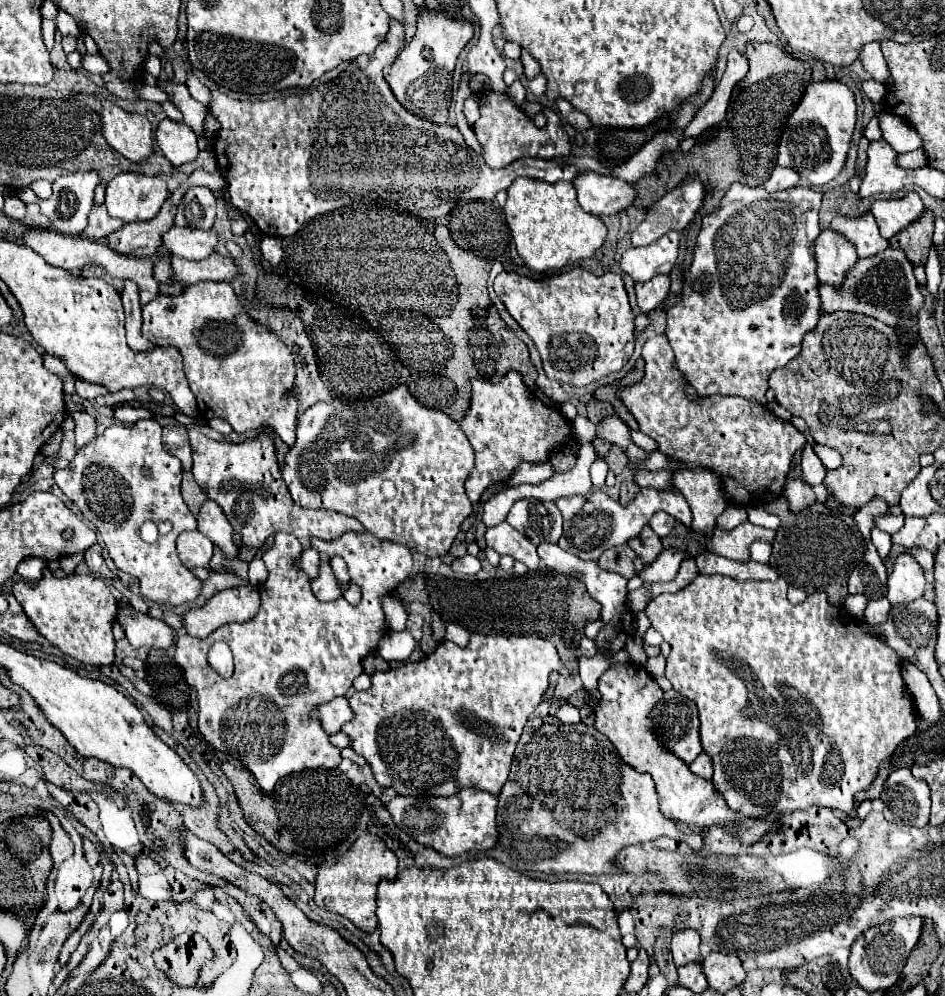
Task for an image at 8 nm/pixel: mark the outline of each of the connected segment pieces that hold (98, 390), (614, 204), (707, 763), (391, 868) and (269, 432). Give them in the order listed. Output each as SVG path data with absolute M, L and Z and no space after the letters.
M77 379L75 387L77 387L77 395L83 397L83 399L95 399L95 397L99 397L99 395L109 393L107 387L103 387L103 385L93 385L93 383L87 383L87 381L83 381L83 379Z
M581 171L573 179L573 187L577 191L579 205L593 215L621 213L635 199L635 191L629 183L595 171Z
M701 753L701 755L691 763L691 771L693 771L695 775L701 775L701 777L705 777L705 779L711 779L711 775L713 775L713 761L711 761L711 757L709 757L707 753Z
M365 831L349 847L349 851L341 859L337 859L335 865L319 869L317 881L315 881L315 903L319 907L325 907L331 913L339 913L347 917L359 929L373 933L377 929L377 913L375 913L377 883L379 879L395 877L397 873L399 873L397 855L391 849L387 849L383 839Z
M265 427L255 439L243 443L213 441L195 429L189 429L189 441L193 447L193 477L209 499L219 503L235 533L241 535L243 545L261 547L273 533L291 533L299 539L319 537L335 539L343 531L363 531L361 523L347 515L339 515L329 509L305 509L293 503L287 485L281 477L277 461L273 429Z

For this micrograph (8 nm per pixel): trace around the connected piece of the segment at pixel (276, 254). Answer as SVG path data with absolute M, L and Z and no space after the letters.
M263 237L261 241L261 249L263 249L263 257L271 263L271 265L279 265L283 259L283 249L281 249L281 239L279 237Z

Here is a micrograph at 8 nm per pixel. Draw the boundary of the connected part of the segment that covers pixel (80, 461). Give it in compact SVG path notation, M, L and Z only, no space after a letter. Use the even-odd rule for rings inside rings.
M155 419L107 427L103 435L77 451L67 469L55 469L55 483L99 531L115 567L139 579L141 595L161 607L179 607L193 603L203 587L201 579L179 561L175 549L177 535L195 531L197 521L179 491L181 461L163 449L161 429ZM147 519L169 521L173 529L155 543L145 543L139 537L139 527Z

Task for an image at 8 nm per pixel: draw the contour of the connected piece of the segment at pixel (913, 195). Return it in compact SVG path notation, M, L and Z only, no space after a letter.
M909 191L903 199L873 201L871 213L879 225L879 231L885 239L891 239L897 231L915 221L923 211L923 201L917 191Z

